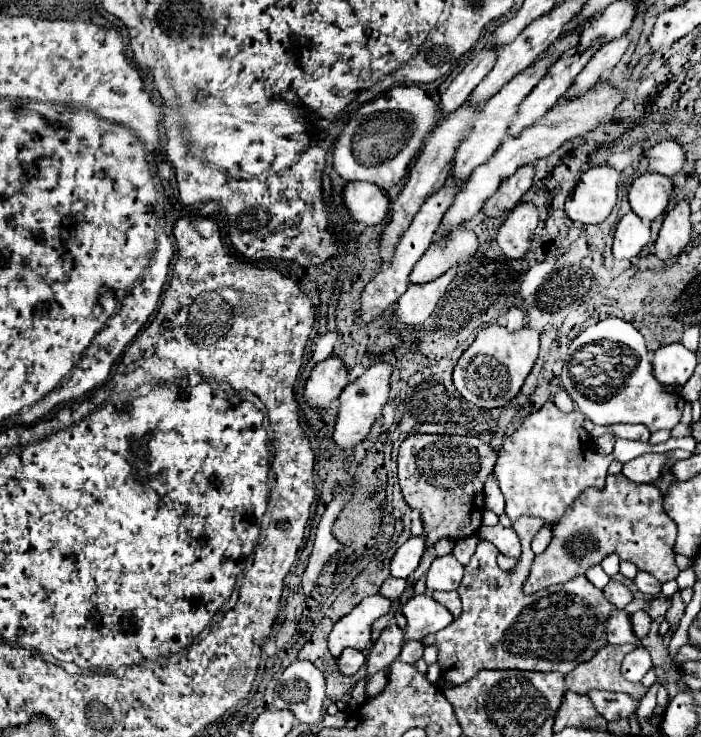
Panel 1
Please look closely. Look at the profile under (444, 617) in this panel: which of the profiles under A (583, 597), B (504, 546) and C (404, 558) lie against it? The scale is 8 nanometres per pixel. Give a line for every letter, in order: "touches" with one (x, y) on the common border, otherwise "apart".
A: touches (438, 630)
B: apart
C: apart

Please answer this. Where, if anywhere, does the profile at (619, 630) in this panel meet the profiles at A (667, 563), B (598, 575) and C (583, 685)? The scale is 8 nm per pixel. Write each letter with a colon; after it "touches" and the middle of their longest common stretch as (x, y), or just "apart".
A: apart
B: apart
C: touches (620, 644)

